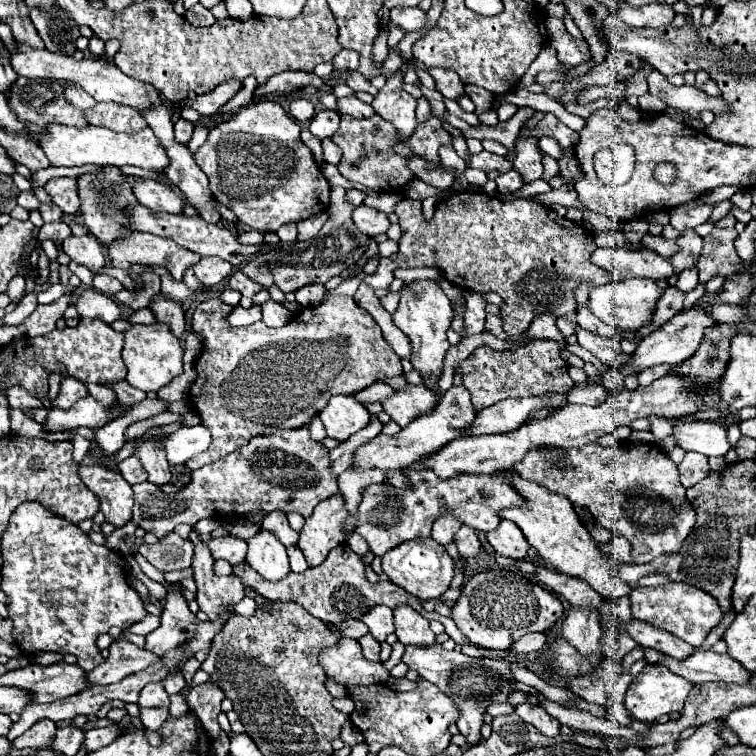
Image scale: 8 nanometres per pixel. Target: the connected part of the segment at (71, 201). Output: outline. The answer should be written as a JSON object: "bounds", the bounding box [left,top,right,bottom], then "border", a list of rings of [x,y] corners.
{"bounds":[44,178,80,214],"border":[[[52,178],[46,182],[44,190],[50,194],[52,202],[60,206],[64,214],[74,214],[80,208],[80,198],[78,198],[78,188],[74,178]]]}

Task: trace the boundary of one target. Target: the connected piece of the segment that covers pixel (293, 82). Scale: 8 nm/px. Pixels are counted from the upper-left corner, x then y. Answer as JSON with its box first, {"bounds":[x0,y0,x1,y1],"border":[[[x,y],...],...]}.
{"bounds":[254,72,326,96],"border":[[[284,72],[278,76],[272,76],[264,86],[256,88],[254,96],[262,96],[262,94],[288,94],[288,92],[296,92],[302,90],[304,86],[316,86],[318,90],[326,88],[326,82],[322,78],[318,78],[314,72]]]}

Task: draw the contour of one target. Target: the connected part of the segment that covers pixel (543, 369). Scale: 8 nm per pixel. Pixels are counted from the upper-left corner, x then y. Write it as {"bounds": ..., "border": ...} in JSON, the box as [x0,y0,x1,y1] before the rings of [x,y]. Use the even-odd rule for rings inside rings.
{"bounds":[454,340,574,410],"border":[[[534,340],[532,344],[514,350],[492,350],[490,346],[480,346],[454,370],[464,372],[462,384],[470,390],[476,410],[488,408],[512,396],[564,392],[574,386],[568,376],[568,366],[560,358],[560,346],[554,340]]]}

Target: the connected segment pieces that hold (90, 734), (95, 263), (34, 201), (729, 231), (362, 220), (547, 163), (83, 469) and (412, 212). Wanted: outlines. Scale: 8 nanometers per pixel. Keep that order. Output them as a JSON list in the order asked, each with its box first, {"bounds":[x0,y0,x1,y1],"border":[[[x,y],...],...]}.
[{"bounds":[84,724,121,754],"border":[[[115,724],[104,728],[94,728],[86,731],[84,746],[87,749],[87,754],[110,744],[120,734],[121,731]]]},{"bounds":[62,234,104,274],"border":[[[90,234],[82,238],[76,238],[76,236],[66,238],[62,242],[62,250],[70,256],[70,260],[86,266],[94,274],[100,274],[100,270],[104,268],[104,252],[102,252],[104,248]]]},{"bounds":[18,190,38,212],"border":[[[28,190],[28,192],[20,192],[20,196],[18,196],[18,206],[22,206],[22,208],[26,208],[28,212],[30,210],[38,210],[38,198]]]},{"bounds":[696,228,744,278],"border":[[[714,228],[712,234],[704,236],[704,248],[696,264],[700,278],[730,278],[728,272],[738,272],[740,266],[744,266],[744,262],[734,250],[736,238],[736,228]]]},{"bounds":[352,206,390,236],"border":[[[358,206],[352,214],[354,218],[354,224],[356,228],[362,232],[362,234],[368,234],[368,236],[378,236],[378,234],[384,234],[390,226],[390,220],[384,212],[376,210],[376,208],[370,208],[370,206]]]},{"bounds":[542,152,558,182],"border":[[[542,152],[542,156],[544,156],[544,173],[542,175],[542,179],[548,182],[554,176],[558,174],[558,162],[554,160],[554,158],[550,158],[550,156],[546,156],[544,152]]]},{"bounds":[78,464,132,528],"border":[[[102,464],[80,466],[78,474],[100,498],[100,512],[106,516],[106,522],[120,528],[132,518],[132,486],[122,478],[122,474],[112,472]]]},{"bounds":[394,190,612,336],"border":[[[462,190],[452,196],[440,200],[436,204],[436,214],[432,220],[424,220],[422,204],[416,200],[400,200],[394,210],[400,216],[402,238],[400,238],[400,254],[396,258],[396,266],[400,268],[416,268],[416,266],[436,266],[444,272],[444,276],[460,288],[470,288],[478,292],[496,292],[504,298],[504,306],[500,308],[504,332],[514,336],[522,334],[534,316],[540,312],[554,312],[556,316],[574,316],[576,300],[574,288],[586,280],[596,286],[610,284],[612,278],[604,268],[598,268],[590,262],[592,250],[596,250],[592,242],[592,232],[584,226],[570,222],[558,216],[552,208],[546,208],[536,198],[520,198],[512,202],[502,202],[496,196],[488,196],[484,192]]]}]

